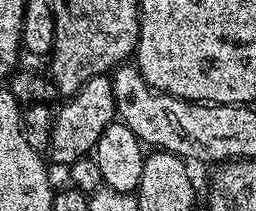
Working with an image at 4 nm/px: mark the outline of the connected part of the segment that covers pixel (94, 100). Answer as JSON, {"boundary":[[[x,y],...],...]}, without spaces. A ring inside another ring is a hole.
{"boundary":[[[110,75],[89,78],[81,86],[81,90],[74,92],[72,96],[66,97],[58,105],[53,122],[53,130],[49,138],[49,146],[46,155],[51,156],[50,163],[69,166],[77,162],[77,158],[92,155],[101,138],[105,134],[105,126],[116,123],[115,99],[113,98],[113,86]],[[63,103],[63,105],[62,105]]]}

